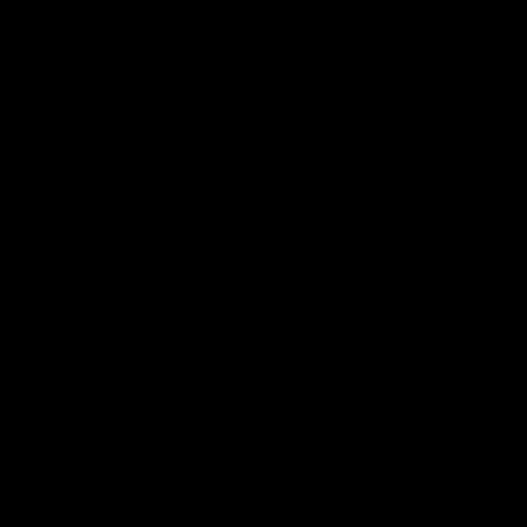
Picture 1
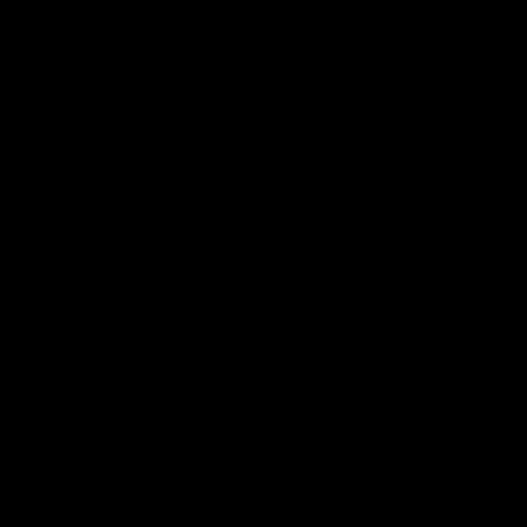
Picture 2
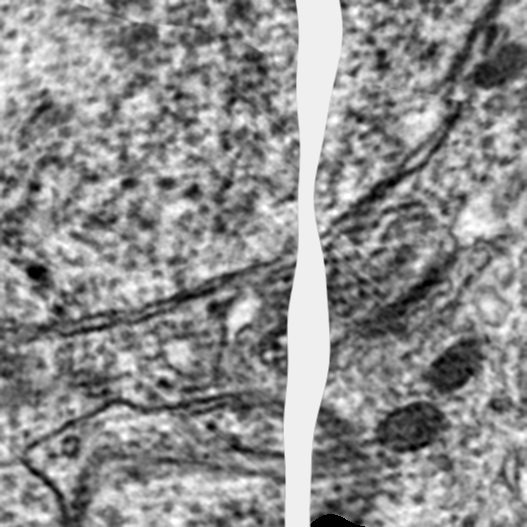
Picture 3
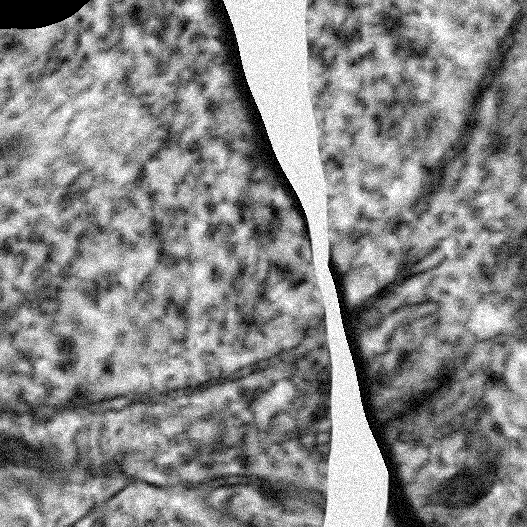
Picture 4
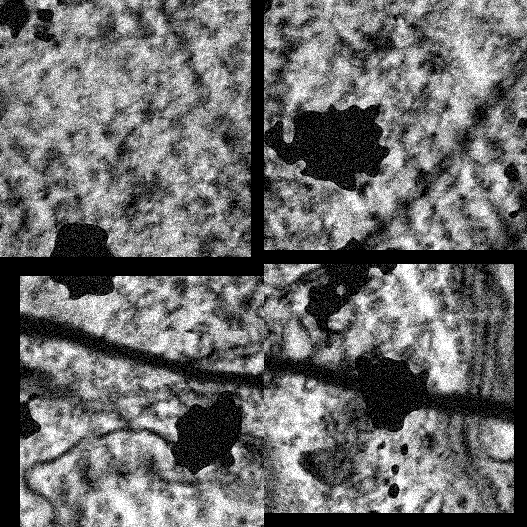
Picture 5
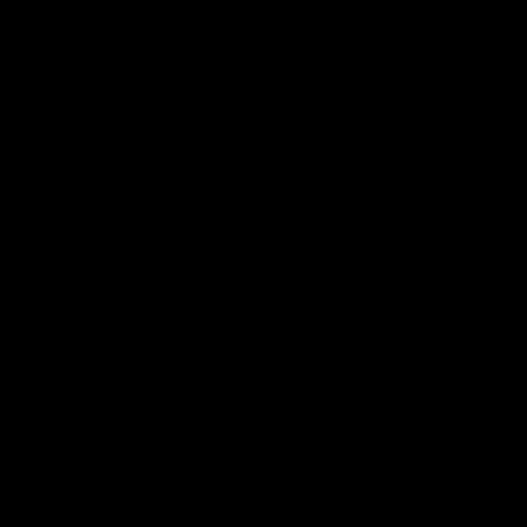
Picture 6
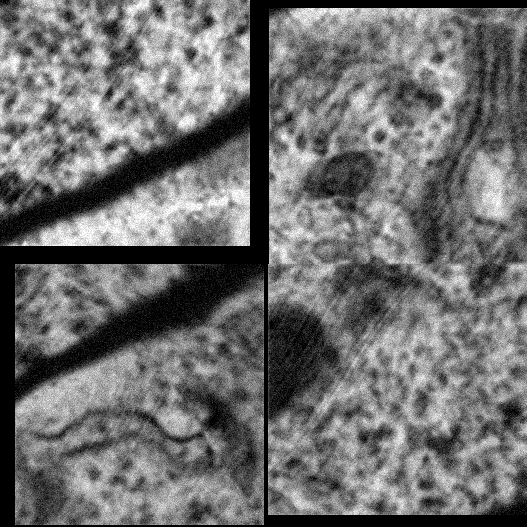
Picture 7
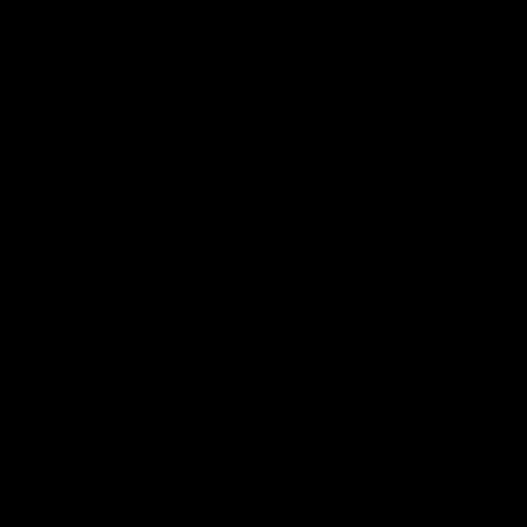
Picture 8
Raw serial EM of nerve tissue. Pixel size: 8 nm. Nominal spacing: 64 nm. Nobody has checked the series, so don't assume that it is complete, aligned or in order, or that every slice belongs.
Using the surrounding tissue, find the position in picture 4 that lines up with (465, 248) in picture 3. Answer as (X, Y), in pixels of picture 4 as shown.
(485, 341)

